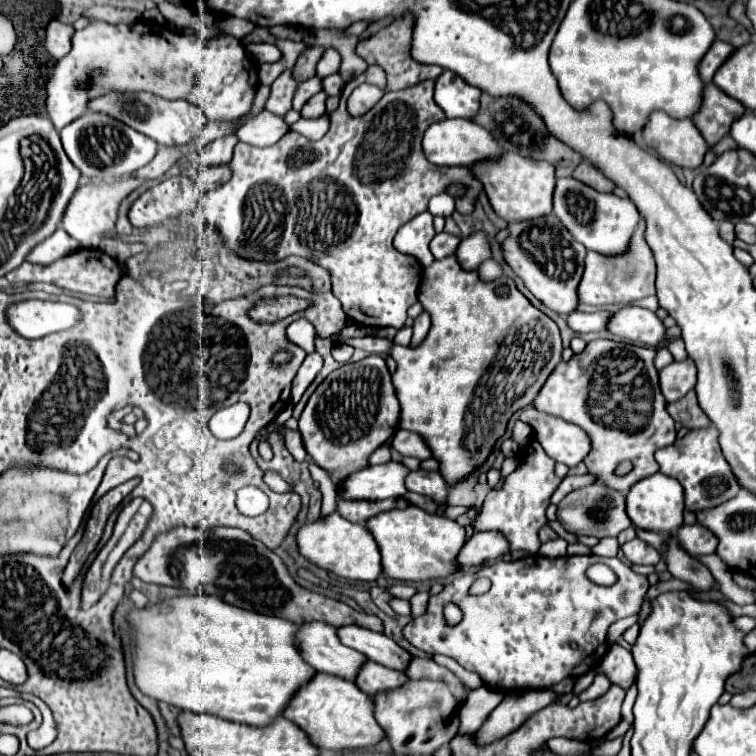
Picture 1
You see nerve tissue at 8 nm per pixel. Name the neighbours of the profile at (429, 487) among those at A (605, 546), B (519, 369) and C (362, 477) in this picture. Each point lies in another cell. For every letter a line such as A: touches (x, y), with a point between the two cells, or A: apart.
A: apart
B: touches (444, 477)
C: touches (405, 482)

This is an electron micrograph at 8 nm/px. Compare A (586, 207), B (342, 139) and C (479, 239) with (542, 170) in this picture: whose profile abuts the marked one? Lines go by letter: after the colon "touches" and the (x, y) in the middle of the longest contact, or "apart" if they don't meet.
A: touches (553, 196)
B: touches (477, 178)
C: apart

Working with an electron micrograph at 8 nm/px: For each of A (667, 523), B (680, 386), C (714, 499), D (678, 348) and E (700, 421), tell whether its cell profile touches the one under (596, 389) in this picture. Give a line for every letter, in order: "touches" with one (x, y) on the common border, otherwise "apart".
A: touches (642, 479)
B: touches (660, 388)
C: touches (659, 449)
D: touches (634, 343)
E: touches (670, 414)

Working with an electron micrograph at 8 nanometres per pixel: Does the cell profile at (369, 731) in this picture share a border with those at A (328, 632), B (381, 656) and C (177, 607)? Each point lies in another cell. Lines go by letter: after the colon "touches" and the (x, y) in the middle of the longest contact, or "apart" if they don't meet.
A: touches (336, 676)
B: apart
C: touches (296, 693)

